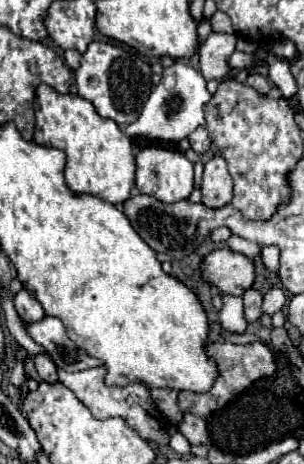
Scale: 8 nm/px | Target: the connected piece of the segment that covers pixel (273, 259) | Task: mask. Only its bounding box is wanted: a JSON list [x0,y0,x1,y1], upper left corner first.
[262,246,280,274]

